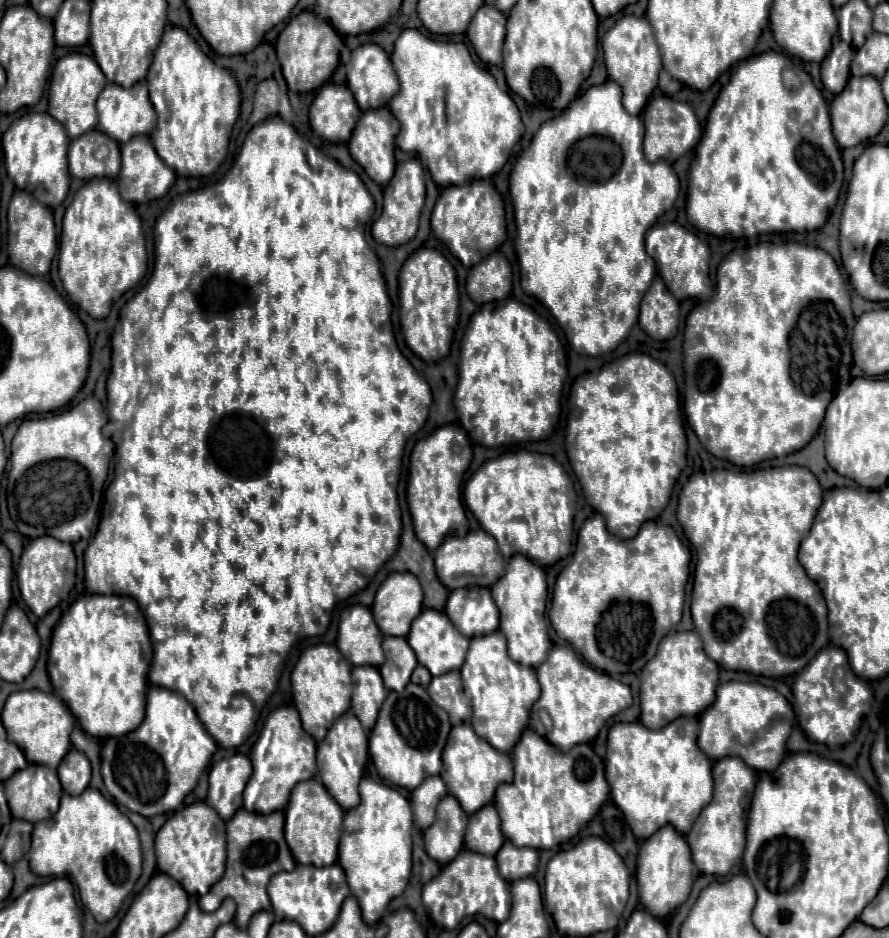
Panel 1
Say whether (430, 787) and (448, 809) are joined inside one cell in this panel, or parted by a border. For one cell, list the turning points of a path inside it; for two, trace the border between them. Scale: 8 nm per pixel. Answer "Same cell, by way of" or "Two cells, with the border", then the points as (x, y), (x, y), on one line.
Two cells, with the border (421, 832), (433, 824), (436, 818), (437, 806), (440, 804), (441, 798), (444, 798), (448, 793)

